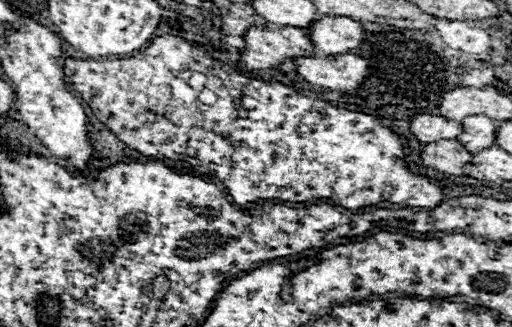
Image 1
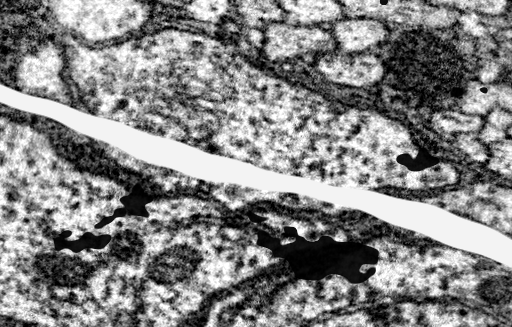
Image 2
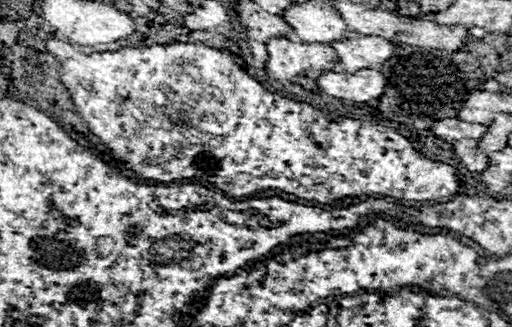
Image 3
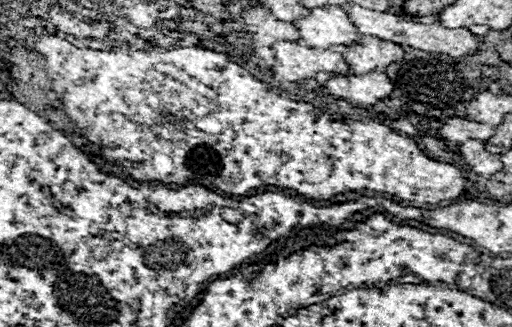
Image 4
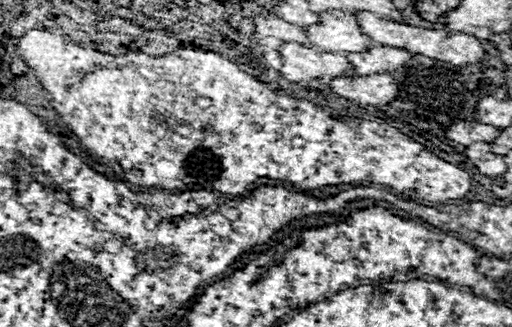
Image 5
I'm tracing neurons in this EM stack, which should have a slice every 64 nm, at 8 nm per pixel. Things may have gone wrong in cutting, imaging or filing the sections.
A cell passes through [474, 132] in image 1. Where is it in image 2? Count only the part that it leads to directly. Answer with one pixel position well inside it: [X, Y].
[497, 123]

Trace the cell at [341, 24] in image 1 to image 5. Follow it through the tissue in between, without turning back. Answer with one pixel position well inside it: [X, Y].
[382, 60]

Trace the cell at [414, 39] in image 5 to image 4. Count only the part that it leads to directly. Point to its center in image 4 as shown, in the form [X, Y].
[457, 43]

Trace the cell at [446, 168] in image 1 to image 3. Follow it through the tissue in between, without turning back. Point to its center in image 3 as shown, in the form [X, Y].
[476, 161]

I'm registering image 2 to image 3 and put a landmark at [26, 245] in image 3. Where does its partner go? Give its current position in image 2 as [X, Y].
[18, 261]

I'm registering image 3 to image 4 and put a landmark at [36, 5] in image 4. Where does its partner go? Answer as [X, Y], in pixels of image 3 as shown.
[35, 6]

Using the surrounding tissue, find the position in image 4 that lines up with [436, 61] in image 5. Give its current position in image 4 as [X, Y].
[438, 60]

